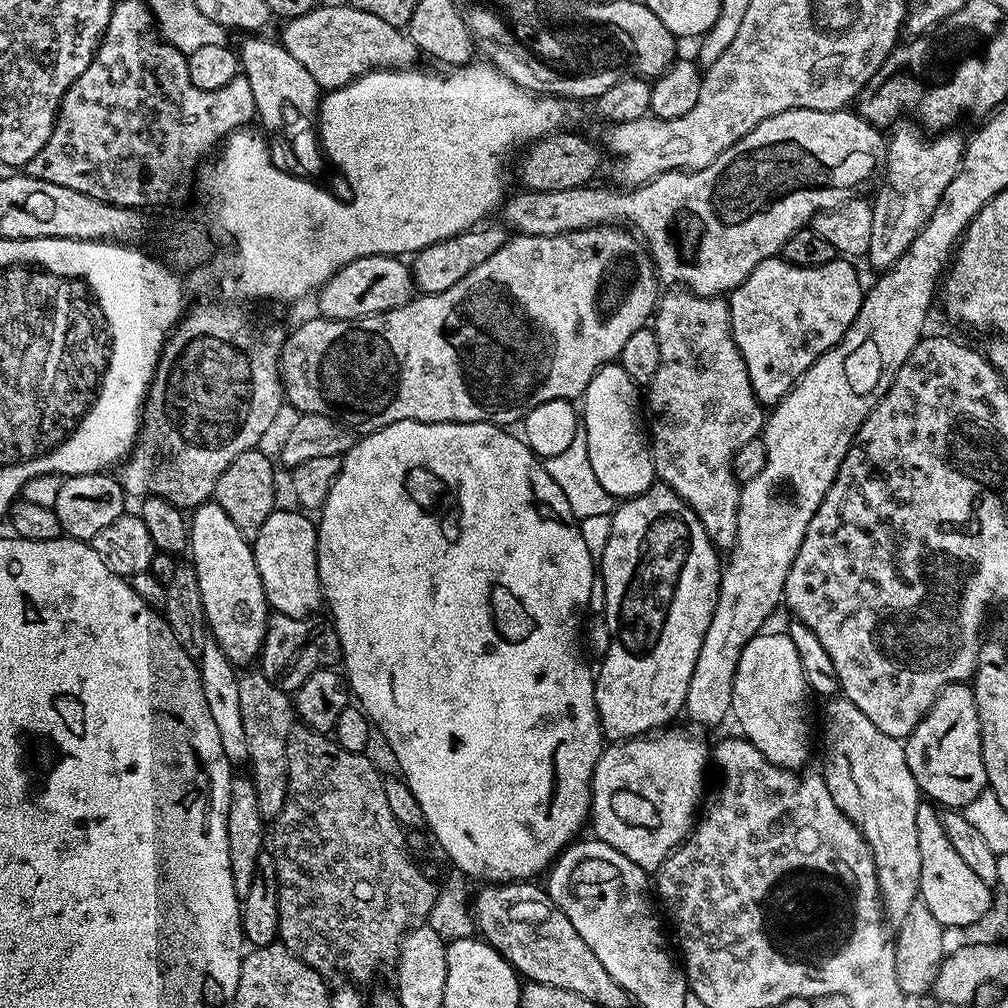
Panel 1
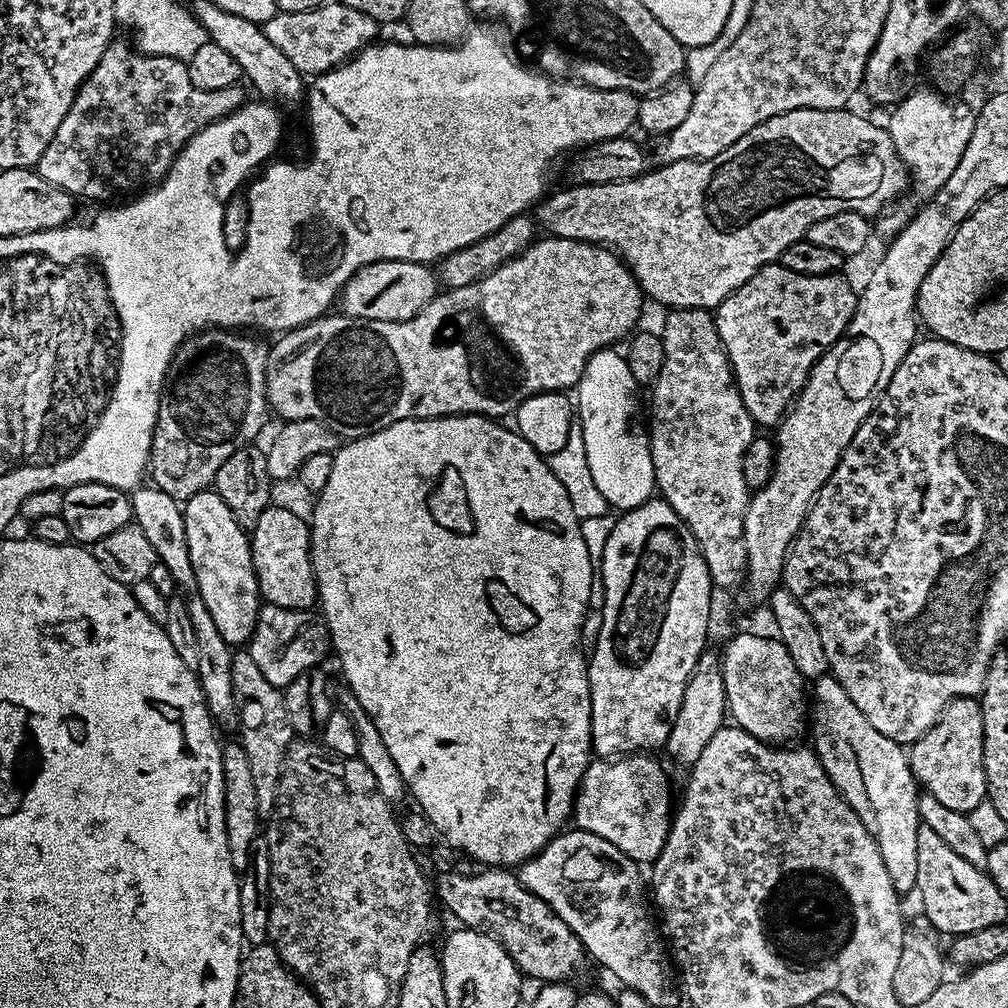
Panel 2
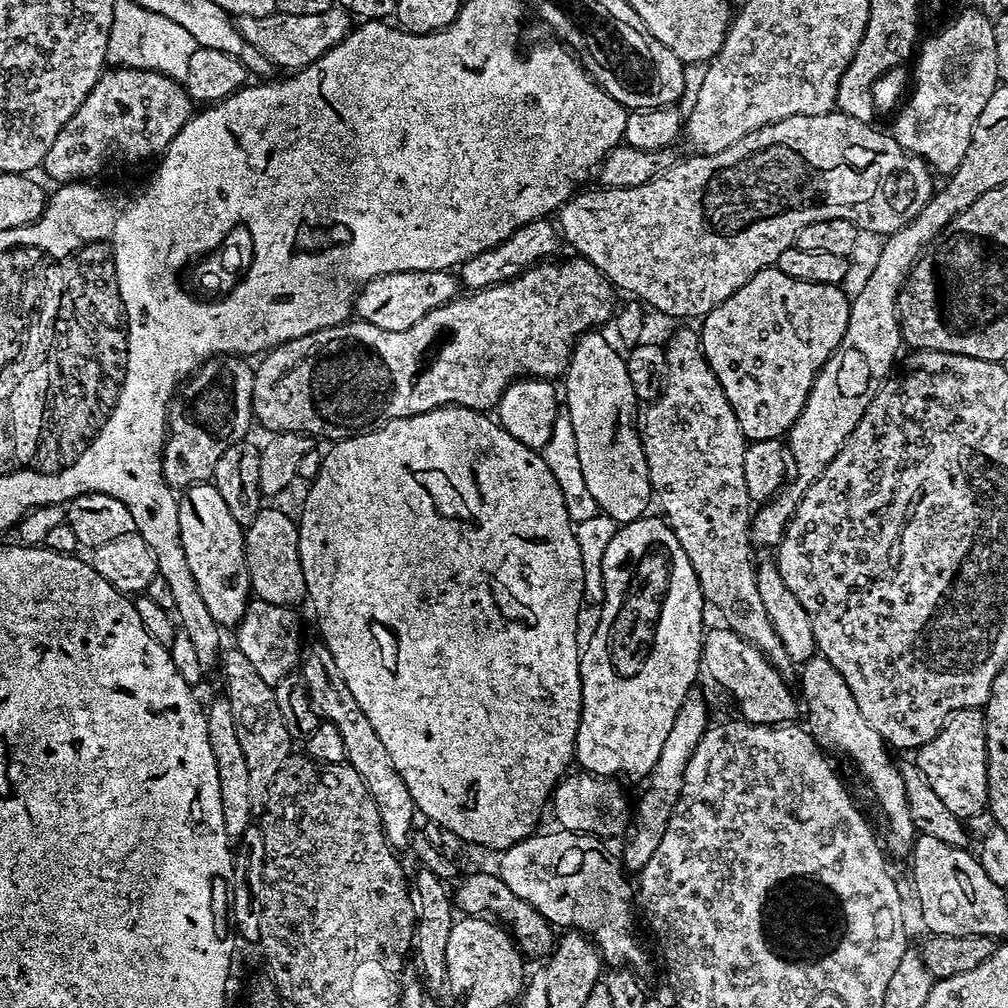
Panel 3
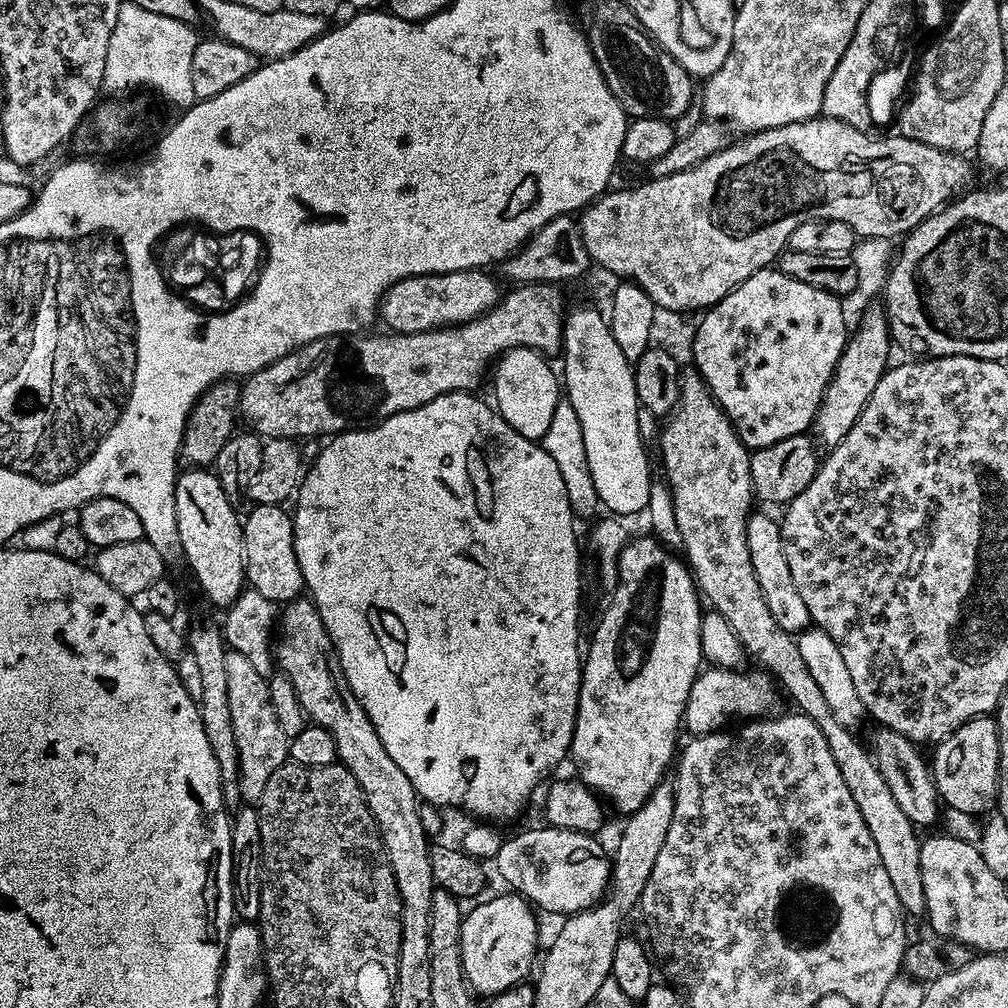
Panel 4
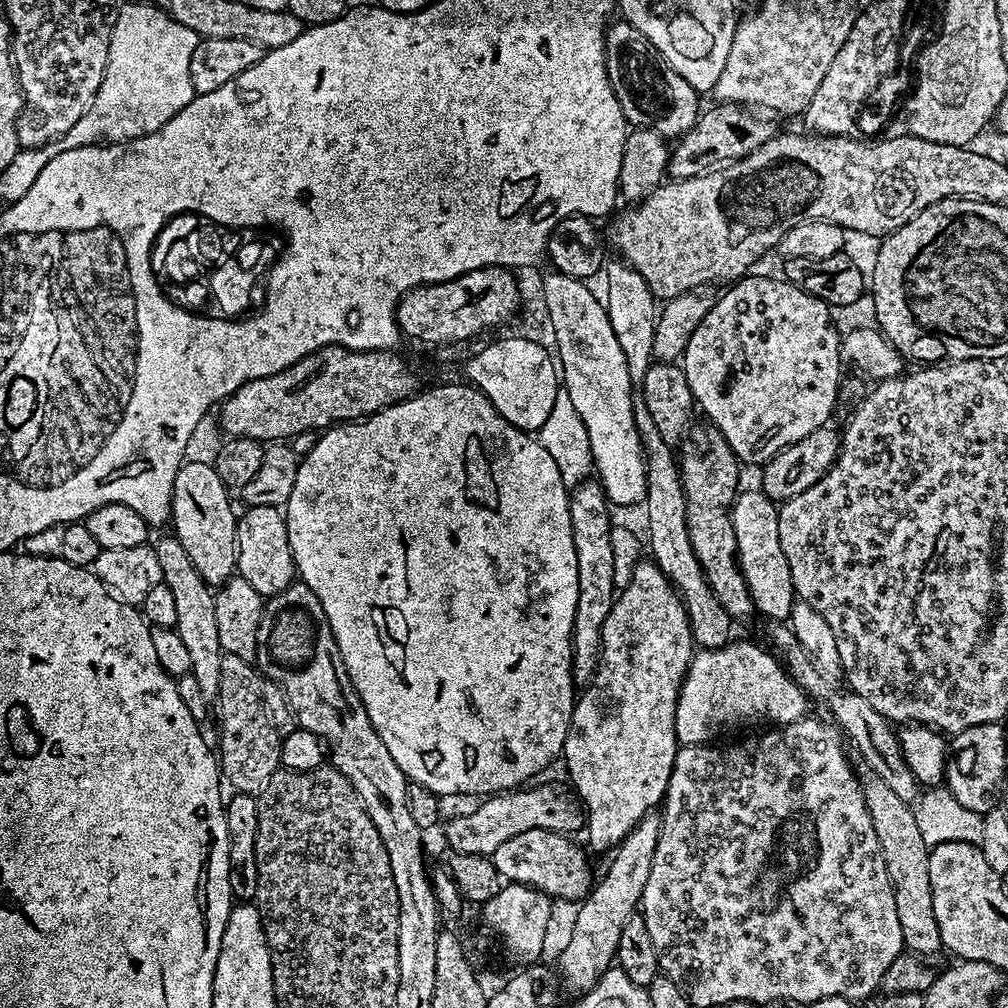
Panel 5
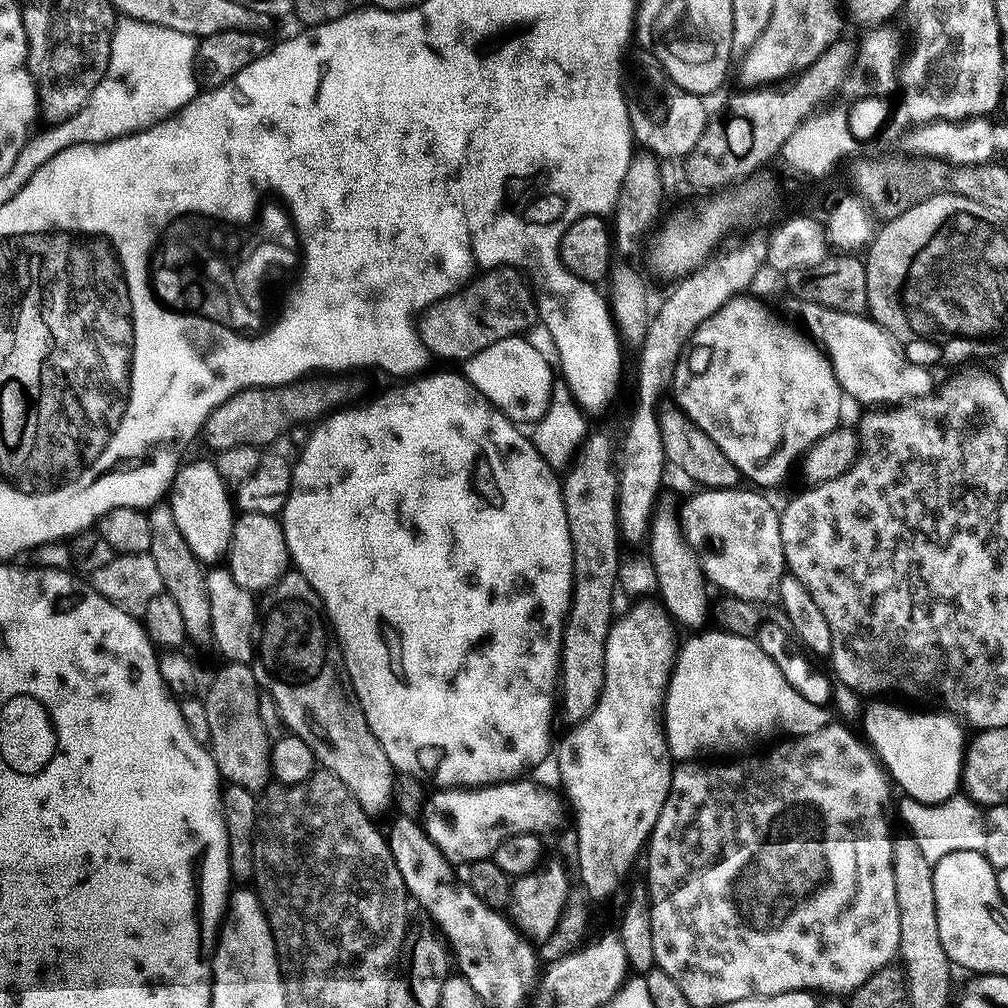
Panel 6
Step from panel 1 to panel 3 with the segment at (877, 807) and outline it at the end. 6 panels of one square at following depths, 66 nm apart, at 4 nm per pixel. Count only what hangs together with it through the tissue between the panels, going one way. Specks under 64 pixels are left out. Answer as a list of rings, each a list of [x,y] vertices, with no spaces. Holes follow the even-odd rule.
[[[821,654],[812,656],[804,661],[799,672],[800,682],[804,686],[802,700],[803,703],[804,700],[808,703],[807,723],[812,735],[819,740],[821,748],[833,753],[841,752],[856,763],[856,768],[864,775],[873,798],[880,803],[880,812],[884,815],[885,826],[888,827],[884,836],[882,832],[887,851],[891,855],[893,852],[896,856],[907,857],[911,853],[912,845],[916,843],[918,833],[914,826],[914,818],[910,814],[910,802],[907,801],[906,786],[900,773],[901,765],[892,761],[893,753],[878,734],[878,730],[874,730],[874,726],[870,726],[870,722],[862,718],[862,710],[858,710],[858,702],[854,702],[854,694],[850,694],[846,678],[827,657]]]

